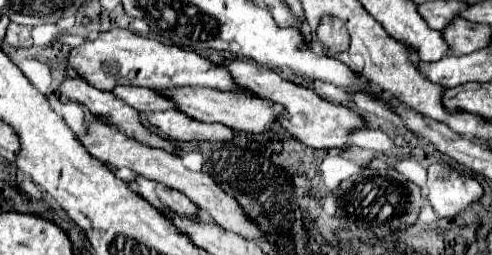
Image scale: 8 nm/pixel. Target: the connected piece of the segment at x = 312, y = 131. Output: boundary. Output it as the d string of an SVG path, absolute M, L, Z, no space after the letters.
M225 60L219 64L223 64L229 70L235 86L249 90L251 94L255 94L259 98L283 104L285 110L277 116L275 122L279 126L283 126L293 138L297 138L299 142L303 142L309 148L317 148L317 150L319 148L345 148L345 140L347 140L349 132L365 126L363 118L357 112L353 112L351 108L327 102L327 100L319 98L313 90L299 86L299 84L293 84L289 80L283 80L269 66L255 64L253 60Z

